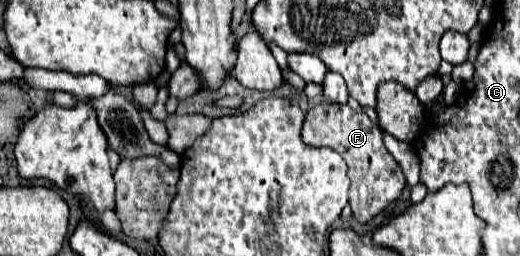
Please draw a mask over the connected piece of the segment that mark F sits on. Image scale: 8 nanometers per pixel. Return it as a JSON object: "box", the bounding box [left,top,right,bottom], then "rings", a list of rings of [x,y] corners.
{"box":[302,104,406,224],"rings":[[[318,104],[310,108],[304,118],[302,138],[306,144],[330,146],[342,154],[348,164],[348,176],[352,180],[350,206],[358,222],[366,224],[372,216],[380,214],[402,194],[402,188],[406,186],[402,168],[386,150],[380,128],[364,112],[352,110],[348,104]]]}

